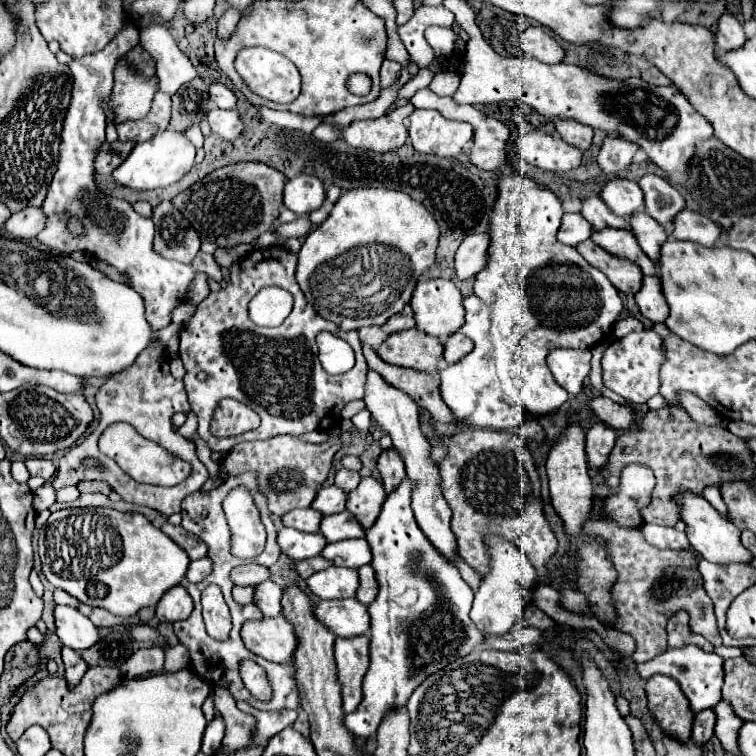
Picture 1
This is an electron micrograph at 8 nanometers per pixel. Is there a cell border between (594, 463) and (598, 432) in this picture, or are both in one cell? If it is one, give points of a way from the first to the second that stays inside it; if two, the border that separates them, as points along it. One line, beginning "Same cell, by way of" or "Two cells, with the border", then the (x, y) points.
Same cell, by way of (594, 448)

